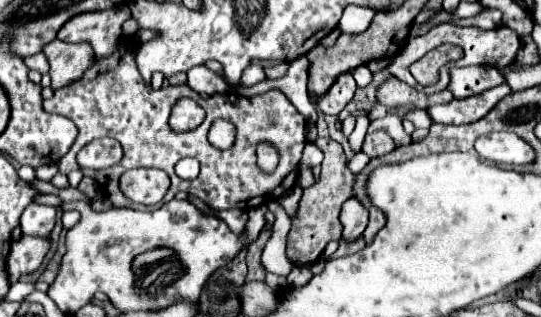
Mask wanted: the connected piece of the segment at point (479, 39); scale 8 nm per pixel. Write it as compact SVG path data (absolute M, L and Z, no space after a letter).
M442 23L442 25L436 25L432 27L428 33L420 35L420 37L414 37L414 39L408 39L408 45L404 47L404 51L400 55L394 57L394 61L388 65L388 71L398 77L400 81L412 85L414 89L418 91L424 91L424 93L437 93L444 90L444 87L448 85L450 81L450 68L451 65L447 64L440 69L439 80L431 87L420 87L416 85L416 81L412 81L410 77L410 65L416 63L418 59L422 59L430 49L442 45L442 43L452 43L452 45L460 45L464 49L464 65L492 65L492 67L506 67L506 65L512 65L514 59L516 59L516 51L520 47L520 37L506 25L500 25L496 29L490 29L490 31L484 31L484 29L478 29L478 27L458 27L458 25L452 25L452 23Z

